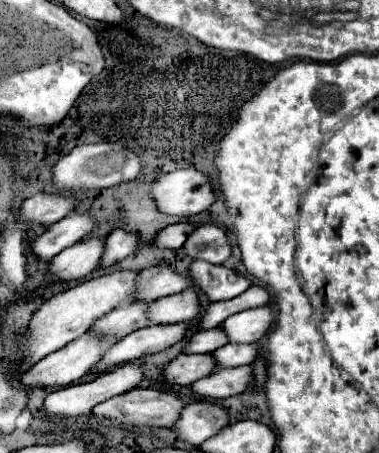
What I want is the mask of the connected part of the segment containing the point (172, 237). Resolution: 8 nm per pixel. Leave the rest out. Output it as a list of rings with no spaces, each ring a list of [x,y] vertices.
[[[176,223],[176,225],[170,225],[166,229],[162,229],[160,233],[154,235],[152,239],[152,247],[158,247],[158,249],[180,249],[186,241],[186,237],[192,233],[192,225],[190,223]]]

